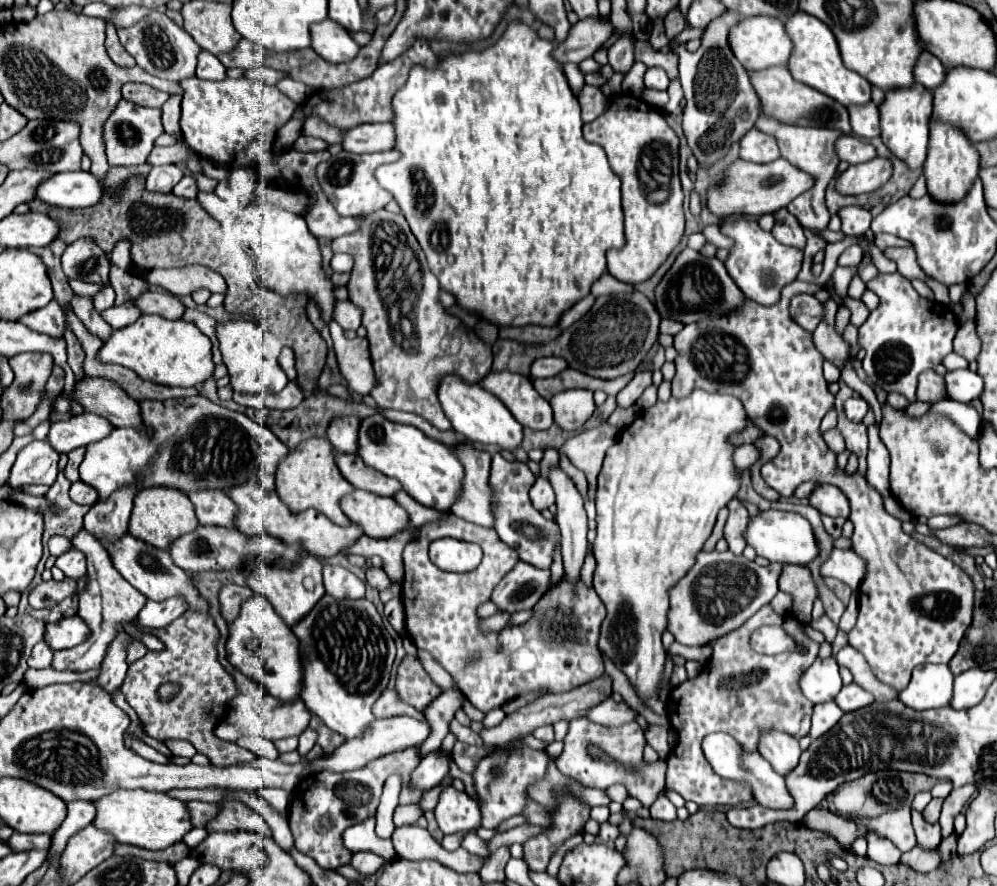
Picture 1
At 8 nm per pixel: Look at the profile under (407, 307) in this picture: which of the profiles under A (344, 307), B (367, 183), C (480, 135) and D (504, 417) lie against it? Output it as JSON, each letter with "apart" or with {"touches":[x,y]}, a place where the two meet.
{"A":{"touches":[357,308]},"B":{"touches":[370,212]},"C":{"touches":[422,250]},"D":{"touches":[438,396]}}

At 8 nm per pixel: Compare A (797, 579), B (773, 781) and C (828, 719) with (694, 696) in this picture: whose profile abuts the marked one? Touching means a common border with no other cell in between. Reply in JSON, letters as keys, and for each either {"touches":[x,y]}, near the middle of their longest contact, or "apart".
{"A":{"touches":[795,617]},"B":{"touches":[715,771]},"C":{"touches":[810,719]}}

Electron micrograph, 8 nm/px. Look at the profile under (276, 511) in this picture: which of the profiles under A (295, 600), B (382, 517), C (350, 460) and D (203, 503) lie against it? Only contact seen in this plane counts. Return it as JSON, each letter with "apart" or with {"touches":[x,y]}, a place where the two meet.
{"A":{"touches":[314,555]},"B":{"touches":[359,526]},"C":"apart","D":{"touches":[236,505]}}

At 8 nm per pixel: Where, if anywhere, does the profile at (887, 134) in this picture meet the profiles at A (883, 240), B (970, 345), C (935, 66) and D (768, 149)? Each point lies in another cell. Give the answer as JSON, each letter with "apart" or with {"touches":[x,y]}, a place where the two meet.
{"A":"apart","B":"apart","C":{"touches":[923,86]},"D":"apart"}

